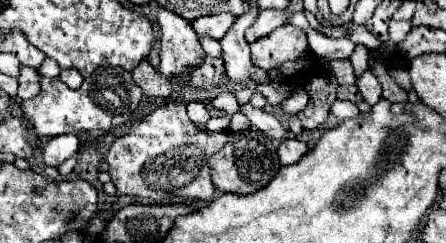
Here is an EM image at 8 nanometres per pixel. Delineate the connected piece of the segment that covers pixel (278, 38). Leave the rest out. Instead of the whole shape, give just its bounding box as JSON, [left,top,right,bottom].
[252,24,306,72]

